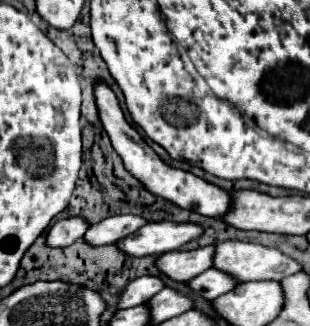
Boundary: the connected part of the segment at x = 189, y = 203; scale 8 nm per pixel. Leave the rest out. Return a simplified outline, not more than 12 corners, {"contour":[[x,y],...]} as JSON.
{"contour":[[94,83],[100,121],[124,167],[148,191],[206,217],[228,213],[228,191],[168,167]]}

